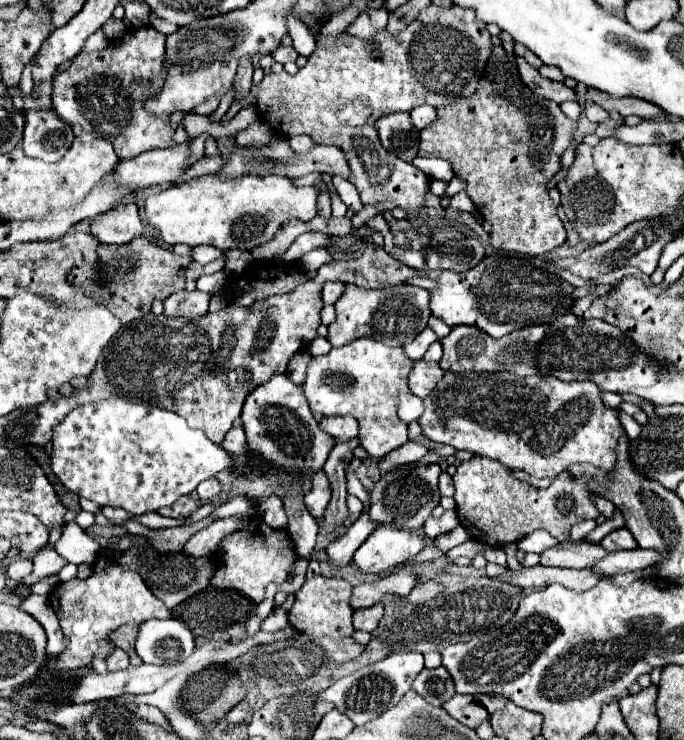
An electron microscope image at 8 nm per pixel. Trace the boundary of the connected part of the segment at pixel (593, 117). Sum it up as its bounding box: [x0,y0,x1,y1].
[585,103,609,123]

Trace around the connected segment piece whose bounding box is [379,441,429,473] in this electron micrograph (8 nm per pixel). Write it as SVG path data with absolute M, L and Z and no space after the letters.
M407 441L405 445L389 451L385 457L379 459L379 467L381 471L389 471L393 467L399 467L399 465L407 465L407 463L415 463L419 459L423 459L425 455L429 453L429 449L421 443L415 443L415 441Z

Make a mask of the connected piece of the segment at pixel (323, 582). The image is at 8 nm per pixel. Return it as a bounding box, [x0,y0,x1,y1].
[289,577,365,663]

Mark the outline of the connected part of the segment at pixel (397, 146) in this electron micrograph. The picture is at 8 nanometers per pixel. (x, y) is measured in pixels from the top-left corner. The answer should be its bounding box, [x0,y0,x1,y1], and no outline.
[375,113,419,161]

